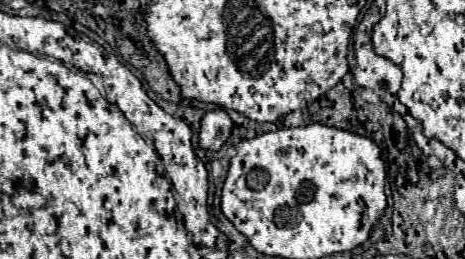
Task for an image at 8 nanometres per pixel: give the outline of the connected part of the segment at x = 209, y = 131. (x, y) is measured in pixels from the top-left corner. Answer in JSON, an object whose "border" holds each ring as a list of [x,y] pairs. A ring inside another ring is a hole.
{"border":[[[217,109],[217,111],[205,113],[199,129],[199,145],[209,151],[219,151],[221,145],[231,135],[231,127],[233,127],[233,121],[229,119],[227,111]]]}

